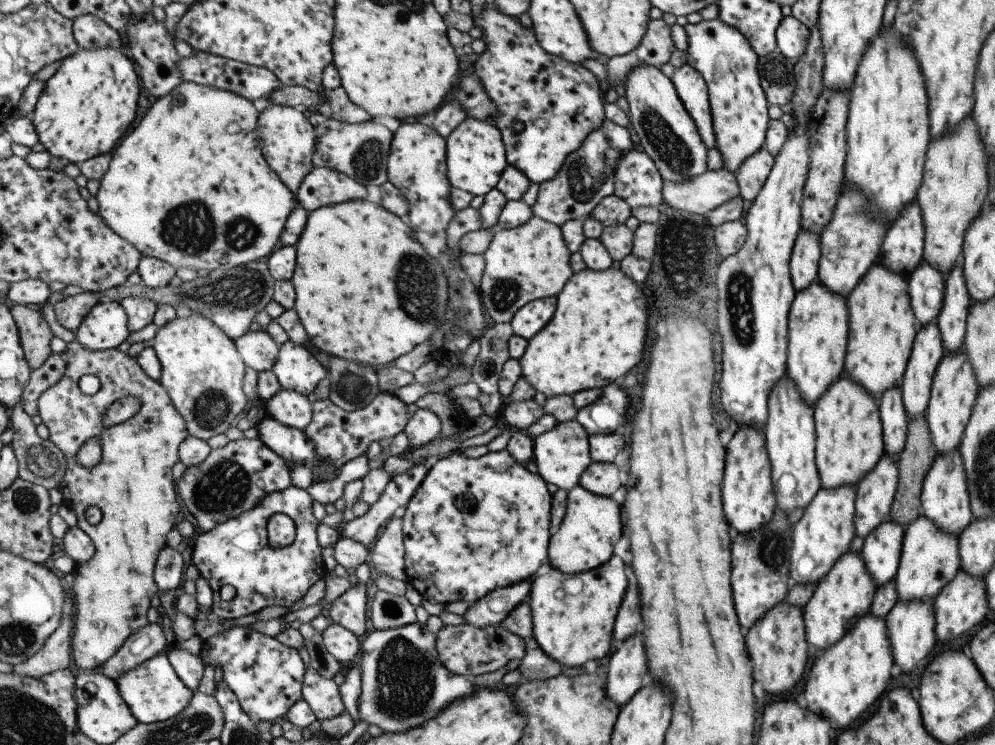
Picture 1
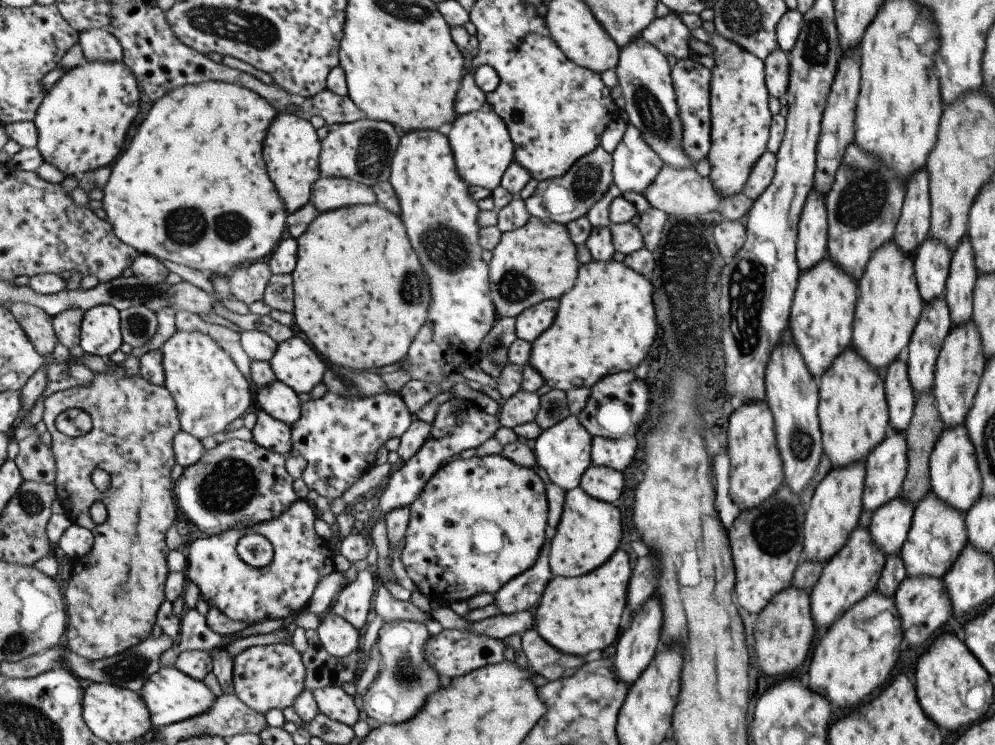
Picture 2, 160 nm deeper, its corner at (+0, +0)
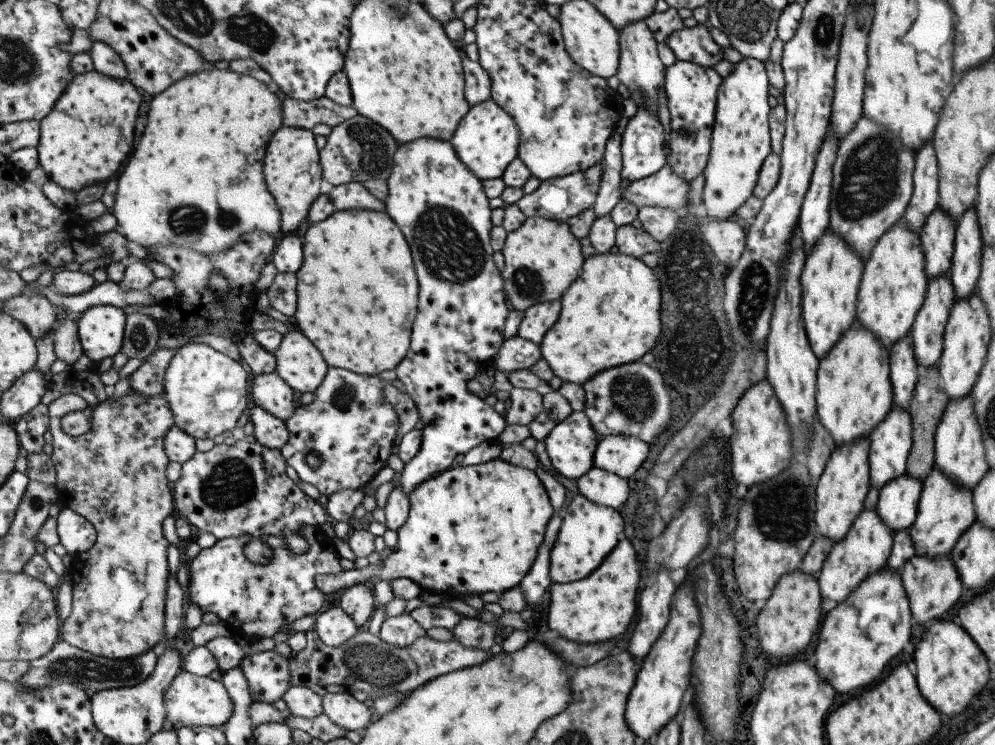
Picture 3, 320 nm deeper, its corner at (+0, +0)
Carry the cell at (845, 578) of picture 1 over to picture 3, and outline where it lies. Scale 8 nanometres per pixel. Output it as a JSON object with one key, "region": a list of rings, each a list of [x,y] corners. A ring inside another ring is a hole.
{"region":[[[862,509],[849,527],[847,534],[832,544],[822,567],[819,569],[817,582],[822,598],[833,602],[843,602],[847,595],[862,582],[866,576],[886,566],[886,560],[892,547],[893,534],[874,509]]]}

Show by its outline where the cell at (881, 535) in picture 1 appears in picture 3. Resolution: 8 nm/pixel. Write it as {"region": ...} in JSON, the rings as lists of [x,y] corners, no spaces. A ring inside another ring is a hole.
{"region":[[[907,473],[888,480],[879,489],[875,510],[891,534],[913,524],[921,489],[922,481]]]}

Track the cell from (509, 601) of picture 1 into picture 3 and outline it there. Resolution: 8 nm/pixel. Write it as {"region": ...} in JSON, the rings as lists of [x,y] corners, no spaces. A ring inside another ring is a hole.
{"region":[[[556,512],[554,518],[548,524],[546,538],[543,539],[538,559],[519,586],[527,597],[528,605],[541,602],[546,593],[549,593],[550,586],[554,583],[550,571],[551,553],[559,538],[559,531],[563,521],[564,514]]]}

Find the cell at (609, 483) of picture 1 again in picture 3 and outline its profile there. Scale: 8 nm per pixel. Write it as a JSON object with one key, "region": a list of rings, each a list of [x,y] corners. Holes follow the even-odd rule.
{"region":[[[597,466],[583,475],[577,481],[577,486],[579,492],[589,500],[616,509],[629,496],[629,488],[625,480]]]}

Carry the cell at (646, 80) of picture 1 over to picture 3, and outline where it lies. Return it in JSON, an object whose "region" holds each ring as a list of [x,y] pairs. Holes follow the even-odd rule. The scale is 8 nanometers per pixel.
{"region":[[[644,20],[631,23],[621,30],[620,45],[621,57],[618,60],[618,72],[616,77],[619,82],[626,86],[629,91],[629,99],[633,100],[636,108],[643,107],[650,113],[655,113],[657,110],[657,86],[661,86],[665,82],[666,68],[659,62],[657,58],[657,50],[655,50],[655,42],[653,42],[654,33],[647,28]]]}

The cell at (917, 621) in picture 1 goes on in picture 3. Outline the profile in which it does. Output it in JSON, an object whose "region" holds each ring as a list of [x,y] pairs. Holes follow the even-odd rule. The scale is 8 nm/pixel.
{"region":[[[914,554],[903,563],[899,573],[908,598],[910,613],[915,618],[913,625],[917,628],[921,624],[927,624],[929,620],[935,620],[937,616],[941,618],[959,600],[961,590],[963,590],[961,579],[950,554],[933,558]]]}

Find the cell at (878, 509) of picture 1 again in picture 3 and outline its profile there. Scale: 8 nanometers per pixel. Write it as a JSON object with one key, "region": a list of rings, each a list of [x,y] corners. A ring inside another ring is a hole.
{"region":[[[893,404],[883,420],[869,432],[868,465],[871,487],[881,488],[888,480],[906,472],[906,460],[912,445],[912,426],[906,409]]]}

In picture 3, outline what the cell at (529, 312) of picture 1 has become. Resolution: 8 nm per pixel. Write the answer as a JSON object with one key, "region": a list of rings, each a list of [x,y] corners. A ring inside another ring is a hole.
{"region":[[[562,300],[533,305],[525,311],[518,334],[541,346],[546,334],[558,323],[561,314]]]}

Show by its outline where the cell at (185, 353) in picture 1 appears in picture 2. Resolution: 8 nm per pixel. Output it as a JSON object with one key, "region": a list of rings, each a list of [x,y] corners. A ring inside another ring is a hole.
{"region":[[[176,331],[161,346],[161,350],[164,354],[166,387],[178,405],[183,431],[198,439],[212,438],[227,430],[233,420],[243,417],[245,410],[253,406],[249,380],[211,336],[198,331]]]}

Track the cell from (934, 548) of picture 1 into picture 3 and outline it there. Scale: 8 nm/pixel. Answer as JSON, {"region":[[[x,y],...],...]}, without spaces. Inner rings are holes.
{"region":[[[935,466],[921,481],[922,489],[915,520],[909,528],[914,552],[915,555],[929,558],[942,557],[949,554],[962,532],[976,520],[972,491],[956,485]]]}

